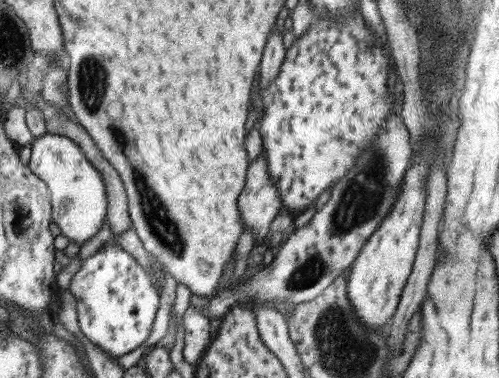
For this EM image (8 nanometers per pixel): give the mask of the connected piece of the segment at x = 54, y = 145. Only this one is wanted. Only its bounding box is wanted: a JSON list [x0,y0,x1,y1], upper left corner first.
[27,134,107,245]

